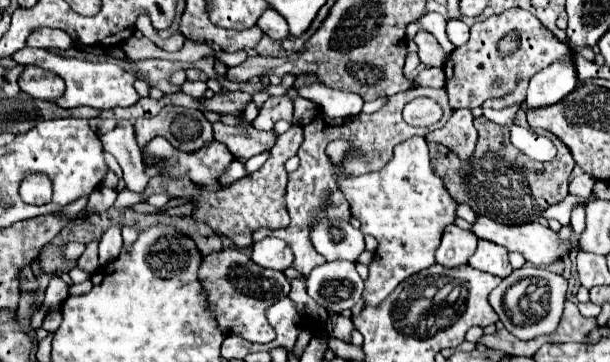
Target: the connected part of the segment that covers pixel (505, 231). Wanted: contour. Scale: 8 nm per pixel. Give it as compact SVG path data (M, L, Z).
M585 205L576 206L572 210L571 223L574 234L573 238L567 240L567 242L559 242L557 234L555 234L549 226L541 226L539 222L529 222L529 224L519 224L519 226L507 226L507 224L497 224L495 220L491 220L491 218L487 218L487 216L483 216L483 214L477 214L477 218L475 218L475 222L473 222L473 232L475 232L479 238L491 240L491 242L495 242L495 244L501 244L501 246L507 248L509 252L519 252L519 254L523 254L525 260L531 262L531 264L535 264L535 266L545 266L545 264L551 264L551 262L555 262L555 260L561 260L567 250L571 250L573 246L577 246L580 235L585 229L585 214Z

